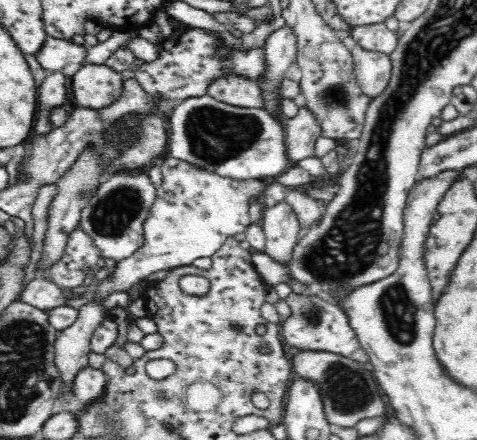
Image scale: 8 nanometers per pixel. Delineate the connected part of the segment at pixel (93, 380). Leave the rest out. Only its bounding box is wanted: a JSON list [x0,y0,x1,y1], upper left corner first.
[71,363,106,404]

